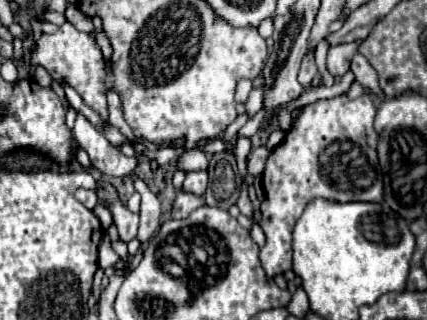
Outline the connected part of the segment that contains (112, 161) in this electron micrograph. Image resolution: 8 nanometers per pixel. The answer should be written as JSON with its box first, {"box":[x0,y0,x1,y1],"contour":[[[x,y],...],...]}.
{"box":[73,116,137,176],"contour":[[[77,116],[75,120],[75,128],[73,128],[75,140],[79,144],[79,148],[83,148],[93,166],[105,174],[105,176],[127,176],[131,172],[131,168],[135,168],[137,158],[129,158],[125,154],[121,154],[103,134],[99,134],[85,116]]]}

